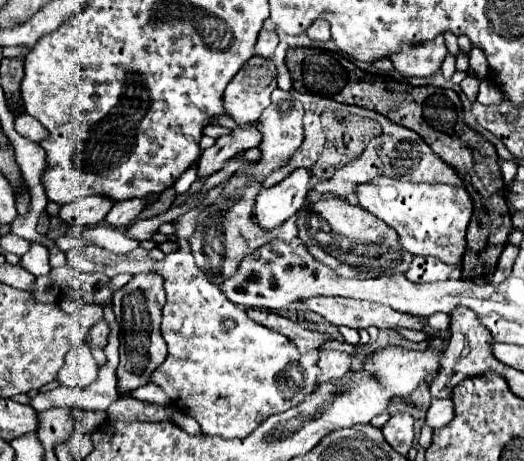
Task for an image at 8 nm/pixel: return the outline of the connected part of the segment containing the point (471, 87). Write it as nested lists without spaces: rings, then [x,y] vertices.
[[[466,75],[466,79],[460,83],[462,93],[468,97],[468,101],[470,101],[470,103],[474,103],[474,101],[476,101],[478,85],[480,85],[480,79],[478,79],[478,77],[474,77],[474,75]]]

